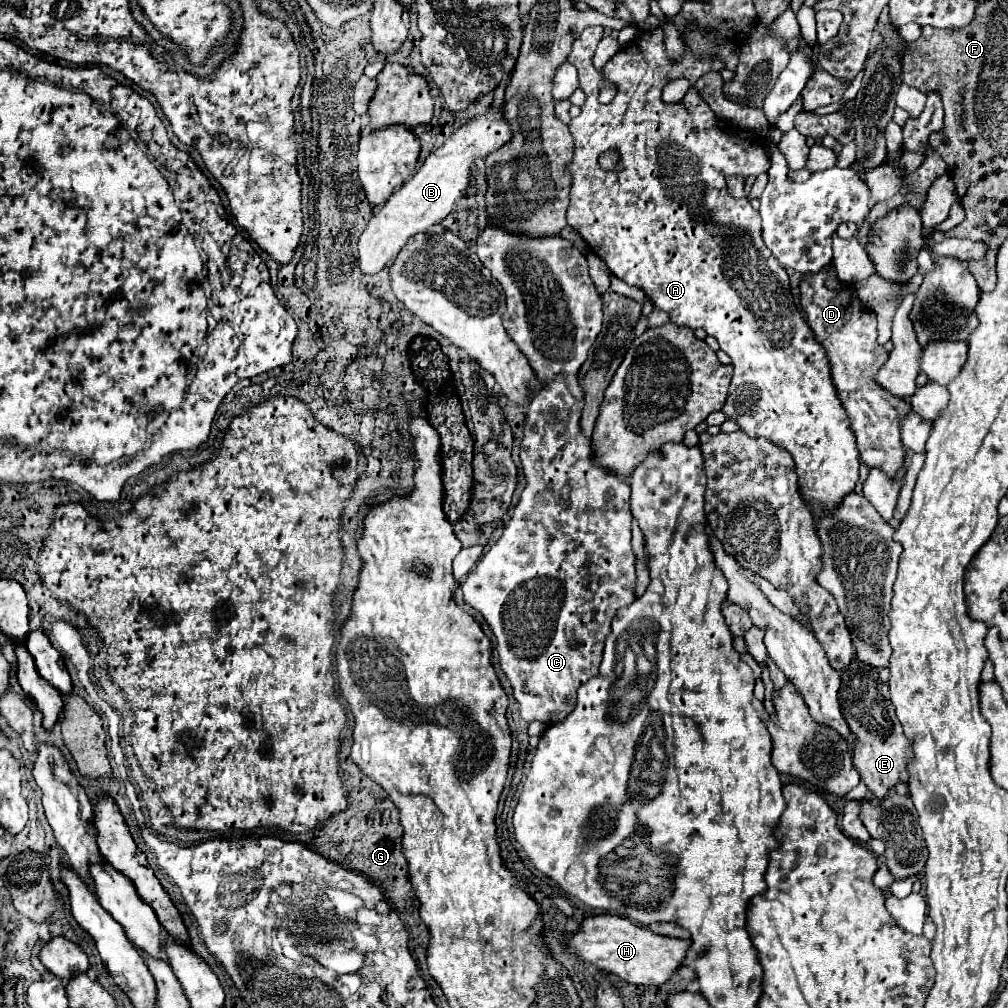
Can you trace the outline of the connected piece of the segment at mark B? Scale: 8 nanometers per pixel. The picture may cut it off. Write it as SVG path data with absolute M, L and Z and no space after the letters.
M489 109L485 115L475 117L467 125L459 127L443 147L433 151L421 169L401 187L397 189L389 201L371 217L367 227L363 229L359 237L359 267L365 275L379 273L391 259L397 257L405 241L421 231L427 231L427 227L441 223L457 199L465 195L465 189L469 185L469 171L471 165L475 165L477 157L485 157L487 153L501 147L501 143L509 141L509 125L501 119L501 109Z

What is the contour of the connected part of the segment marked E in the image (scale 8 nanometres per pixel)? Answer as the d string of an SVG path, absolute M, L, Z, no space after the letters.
M853 661L841 673L839 703L849 729L857 735L857 747L853 751L853 765L861 775L861 781L881 801L889 791L895 791L897 783L909 785L909 761L913 759L911 743L905 739L899 719L895 717L889 687L879 679L877 669L863 667Z

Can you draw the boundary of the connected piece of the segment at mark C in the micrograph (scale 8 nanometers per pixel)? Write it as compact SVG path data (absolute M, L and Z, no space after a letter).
M487 225L479 237L477 255L503 285L507 299L503 327L529 359L543 389L531 395L525 413L521 465L527 485L511 517L505 521L501 539L479 559L461 585L461 591L465 603L483 615L497 639L499 665L513 687L513 699L519 703L521 717L525 721L539 719L551 725L569 715L579 685L597 673L603 643L611 633L611 619L615 613L635 601L635 553L631 547L629 511L631 489L625 479L589 461L591 439L579 429L585 401L577 383L577 371L585 363L601 331L603 301L587 273L585 255L573 247L571 241L561 237L529 239Z

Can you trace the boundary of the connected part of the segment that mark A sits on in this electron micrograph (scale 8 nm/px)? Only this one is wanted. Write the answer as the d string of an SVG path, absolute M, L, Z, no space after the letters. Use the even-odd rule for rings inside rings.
M587 27L573 43L573 51L569 55L569 63L577 67L579 71L579 87L583 89L583 93L587 95L587 101L585 105L581 107L581 115L571 119L569 123L569 131L575 139L575 147L573 147L573 159L571 163L567 165L567 171L571 175L571 193L569 193L569 209L567 209L567 223L585 239L585 243L589 245L589 249L593 253L597 253L605 263L607 267L611 269L611 273L615 277L619 277L621 281L625 281L627 285L635 285L635 287L641 287L645 291L645 295L651 299L651 303L669 313L671 315L671 321L679 326L686 326L693 330L705 329L708 336L713 336L717 341L719 341L719 347L731 357L731 365L733 365L733 379L731 379L731 387L729 387L729 395L727 395L727 401L723 405L723 413L727 415L727 419L735 421L739 425L739 431L743 431L747 437L765 437L769 441L773 441L777 447L785 449L793 461L795 461L795 473L799 477L799 491L805 499L805 503L811 507L811 513L815 517L821 517L821 515L827 515L829 511L835 511L841 501L853 493L857 481L859 481L859 467L861 467L861 457L859 457L859 449L857 449L857 443L855 443L855 433L851 429L851 421L849 421L849 415L837 395L837 389L835 389L835 383L833 383L833 377L831 377L831 367L829 367L829 359L827 359L827 351L817 343L815 339L815 333L811 331L811 327L807 325L807 321L803 319L803 315L797 311L795 307L795 301L793 301L793 295L791 295L791 287L789 287L789 277L785 273L785 269L777 263L777 259L773 259L773 255L769 255L769 249L765 247L763 239L761 239L761 217L759 217L759 211L753 211L753 207L749 205L749 201L743 197L743 199L735 199L727 193L727 185L725 185L725 179L729 175L743 175L743 177L757 177L759 173L767 171L769 169L769 159L765 155L765 141L763 137L751 133L751 131L741 131L741 129L731 129L731 127L725 127L725 123L721 123L715 113L709 109L709 105L697 95L695 91L695 81L707 73L707 71L721 71L725 65L721 61L699 61L693 57L693 53L689 49L685 49L685 55L679 63L669 63L667 61L667 55L665 55L665 49L663 49L663 31L661 29L655 29L651 33L645 33L641 37L637 37L635 41L631 41L627 47L623 47L605 67L603 71L597 71L593 67L593 53L595 53L595 47L599 43L599 39L603 37L603 27ZM673 79L687 79L691 83L691 87L687 89L685 97L681 103L665 103L661 99L661 93L665 89L665 85ZM601 81L613 81L615 87L617 87L617 95L611 103L603 105L599 101L599 85ZM693 127L697 127L699 131L693 133ZM609 147L615 147L619 149L621 153L621 163L613 169L613 171L603 171L597 163L597 157L607 151Z

